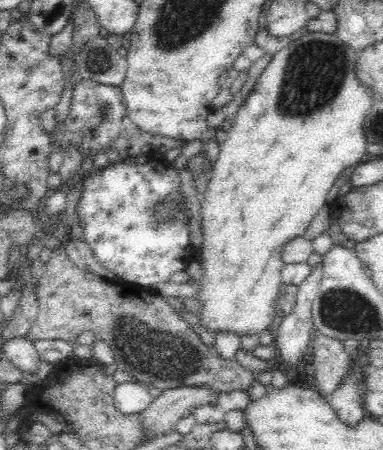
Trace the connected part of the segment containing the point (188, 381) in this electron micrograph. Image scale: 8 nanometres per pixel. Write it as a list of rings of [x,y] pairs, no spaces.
[[[67,239],[60,240],[58,247],[51,249],[51,256],[45,264],[45,272],[37,282],[36,298],[39,311],[37,319],[27,338],[31,342],[56,340],[72,342],[82,333],[95,333],[97,341],[108,343],[113,352],[117,371],[134,376],[140,383],[151,384],[158,389],[179,388],[181,386],[209,386],[216,392],[247,391],[257,380],[253,372],[246,370],[235,359],[223,360],[216,348],[209,348],[194,332],[192,326],[183,320],[178,312],[167,303],[163,296],[150,287],[139,287],[130,282],[117,282],[100,277],[75,266],[69,258]]]

